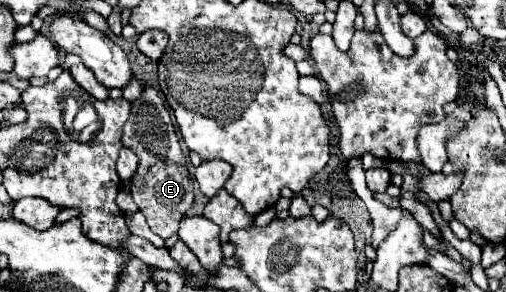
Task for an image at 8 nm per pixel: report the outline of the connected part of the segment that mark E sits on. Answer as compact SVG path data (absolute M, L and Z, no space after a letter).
M145 88L141 98L133 102L131 116L123 126L123 146L139 156L139 168L131 178L131 196L145 214L149 228L167 240L177 234L179 222L193 204L193 180L187 172L187 160L179 146L165 98L155 88Z

